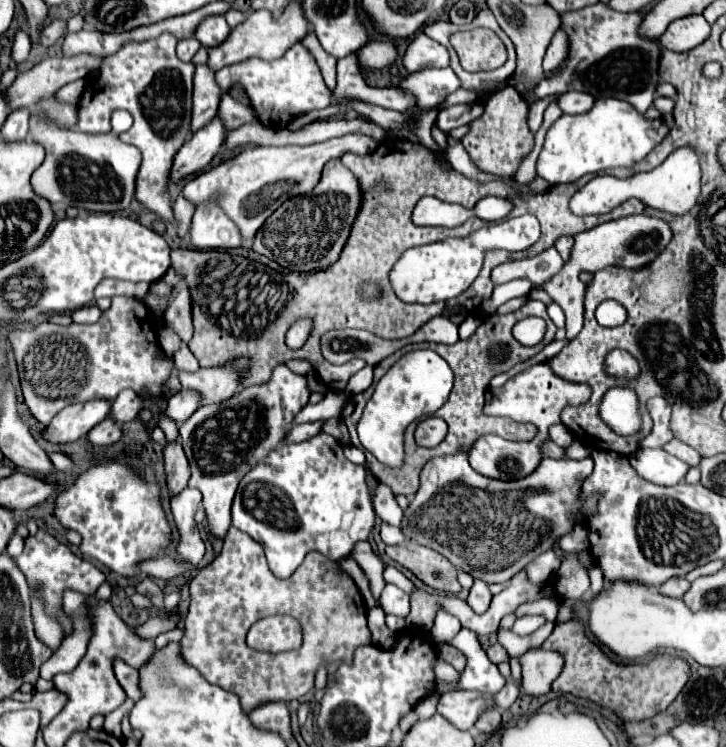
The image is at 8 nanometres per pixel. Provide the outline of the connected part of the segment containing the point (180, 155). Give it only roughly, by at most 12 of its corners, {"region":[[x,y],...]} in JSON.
{"region":[[219,118],[195,132],[173,156],[169,182],[203,170],[225,128]]}

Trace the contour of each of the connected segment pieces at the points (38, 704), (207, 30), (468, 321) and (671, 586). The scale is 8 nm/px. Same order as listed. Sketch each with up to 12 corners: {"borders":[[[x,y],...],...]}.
{"borders":[[[57,688],[37,692],[29,708],[39,710],[41,728],[61,712],[67,696]],[[207,16],[193,34],[205,48],[221,44],[231,28],[223,16]],[[473,314],[459,324],[461,340],[477,330],[481,318],[477,322]],[[671,578],[657,592],[681,598],[691,584],[685,578]]]}

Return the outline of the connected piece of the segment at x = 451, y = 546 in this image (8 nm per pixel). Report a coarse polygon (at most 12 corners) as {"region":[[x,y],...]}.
{"region":[[433,458],[405,538],[487,584],[569,528],[593,458],[507,482]]}

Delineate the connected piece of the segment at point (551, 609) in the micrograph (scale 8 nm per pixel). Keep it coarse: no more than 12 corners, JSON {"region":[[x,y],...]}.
{"region":[[547,598],[521,604],[519,616],[541,614],[555,622],[559,602]]}

